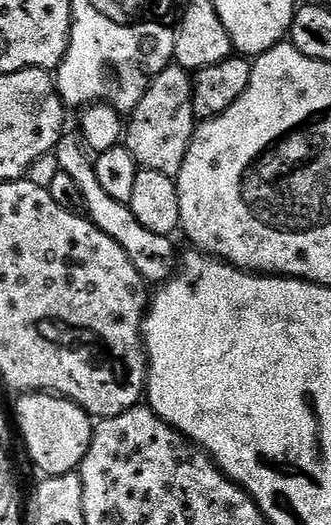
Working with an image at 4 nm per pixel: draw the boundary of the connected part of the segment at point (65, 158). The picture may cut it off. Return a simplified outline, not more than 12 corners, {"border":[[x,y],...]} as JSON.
{"border":[[80,138],[55,145],[83,209],[155,287],[177,265],[174,240],[137,223],[128,202],[97,183]]}

